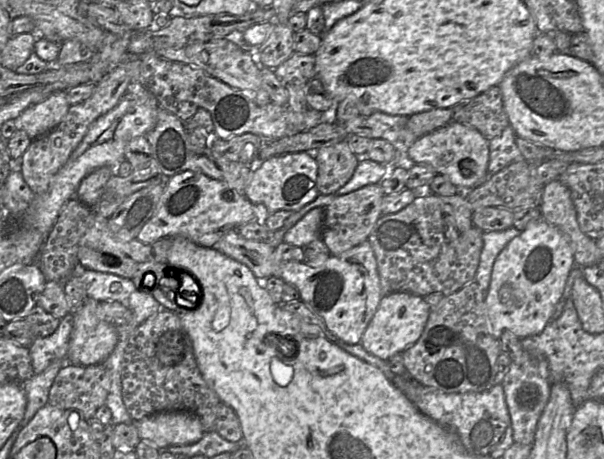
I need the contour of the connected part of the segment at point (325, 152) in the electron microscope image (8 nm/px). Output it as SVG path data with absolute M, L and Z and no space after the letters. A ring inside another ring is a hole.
M347 140L317 149L317 188L321 194L332 194L353 176L360 157L351 151Z

